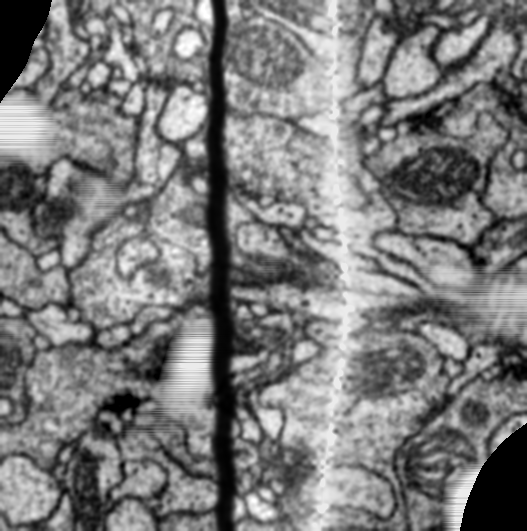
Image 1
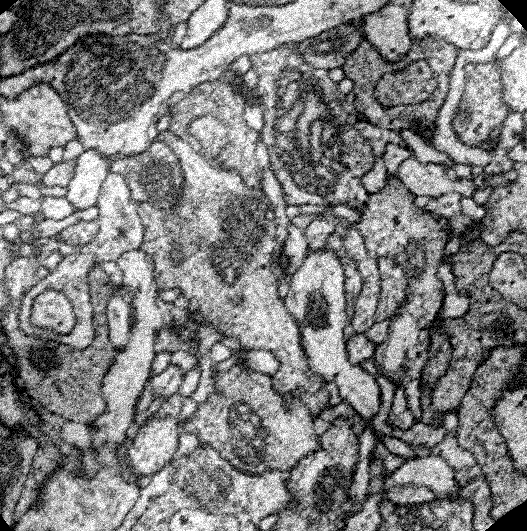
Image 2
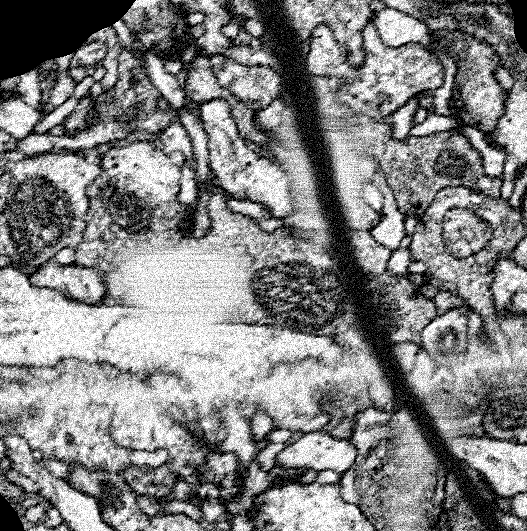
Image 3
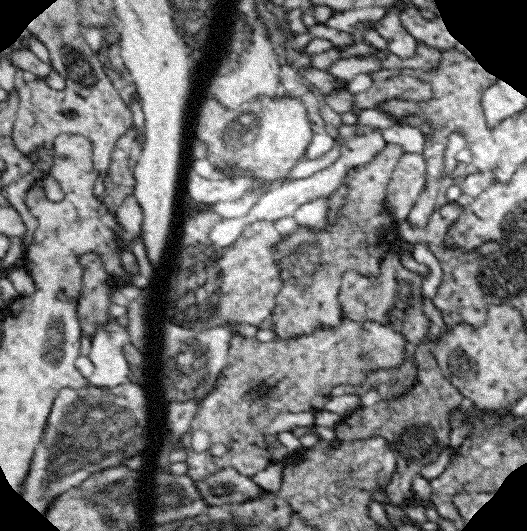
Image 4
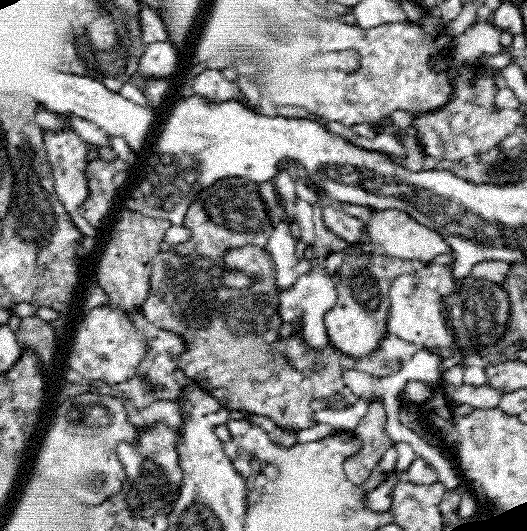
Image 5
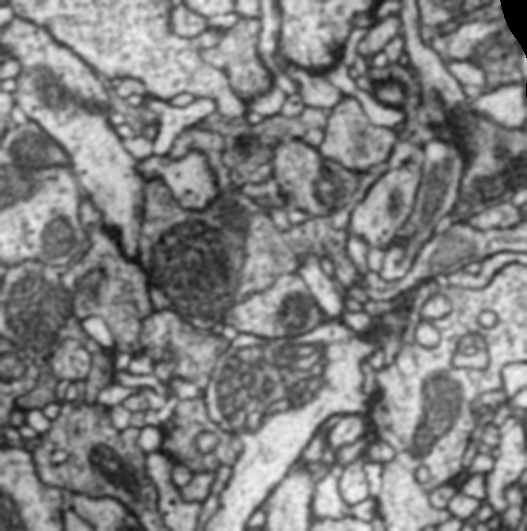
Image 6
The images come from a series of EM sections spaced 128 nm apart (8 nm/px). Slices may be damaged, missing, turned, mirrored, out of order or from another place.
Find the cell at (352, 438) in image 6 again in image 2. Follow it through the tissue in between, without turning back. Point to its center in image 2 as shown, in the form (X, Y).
(121, 230)

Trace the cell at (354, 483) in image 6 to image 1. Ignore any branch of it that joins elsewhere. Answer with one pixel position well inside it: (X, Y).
(186, 108)

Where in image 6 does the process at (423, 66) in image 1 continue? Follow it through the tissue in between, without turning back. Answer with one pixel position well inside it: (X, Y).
(382, 212)

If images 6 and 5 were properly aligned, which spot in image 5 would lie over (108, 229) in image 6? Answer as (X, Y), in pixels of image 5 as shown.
(148, 384)

